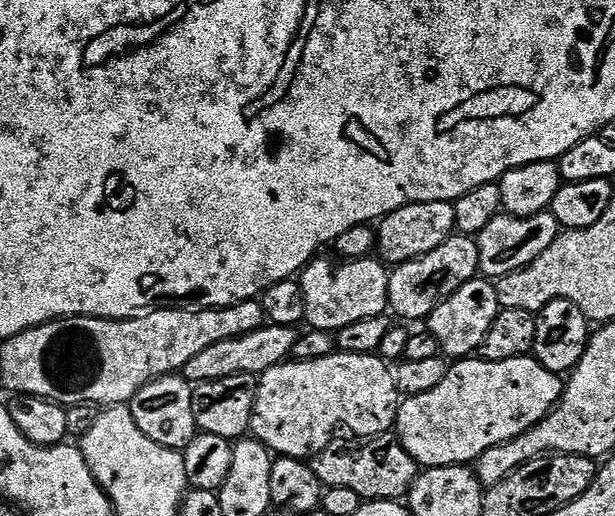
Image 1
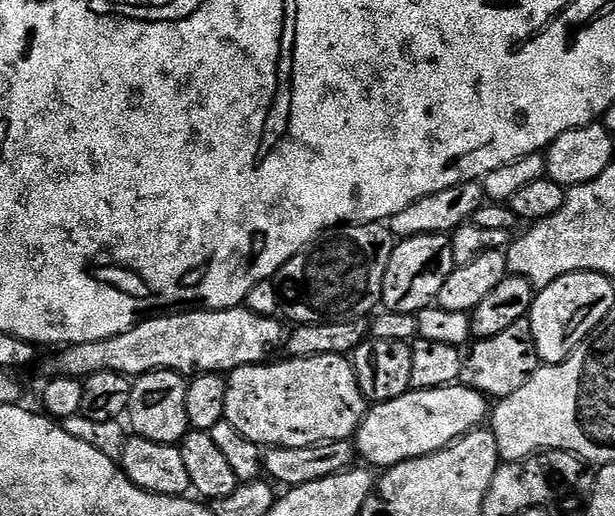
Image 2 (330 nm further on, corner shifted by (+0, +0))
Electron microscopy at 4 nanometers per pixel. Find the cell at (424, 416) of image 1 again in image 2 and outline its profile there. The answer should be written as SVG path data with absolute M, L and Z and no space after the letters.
M449 386L421 392L410 390L390 402L372 404L365 411L354 443L361 461L369 460L364 462L377 464L380 470L387 470L395 464L449 448L461 436L481 427L489 416L489 401L472 388Z

